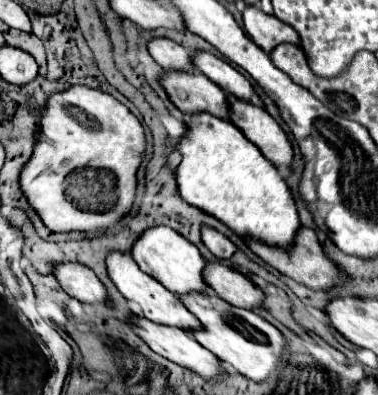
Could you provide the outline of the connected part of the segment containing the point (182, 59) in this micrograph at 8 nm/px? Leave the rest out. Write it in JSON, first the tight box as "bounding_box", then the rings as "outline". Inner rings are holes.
{"bounding_box":[147,38,193,70],"outline":[[[153,38],[147,42],[147,50],[151,58],[165,70],[169,68],[181,68],[181,70],[193,70],[191,64],[191,50],[179,46],[177,42],[169,38]]]}

